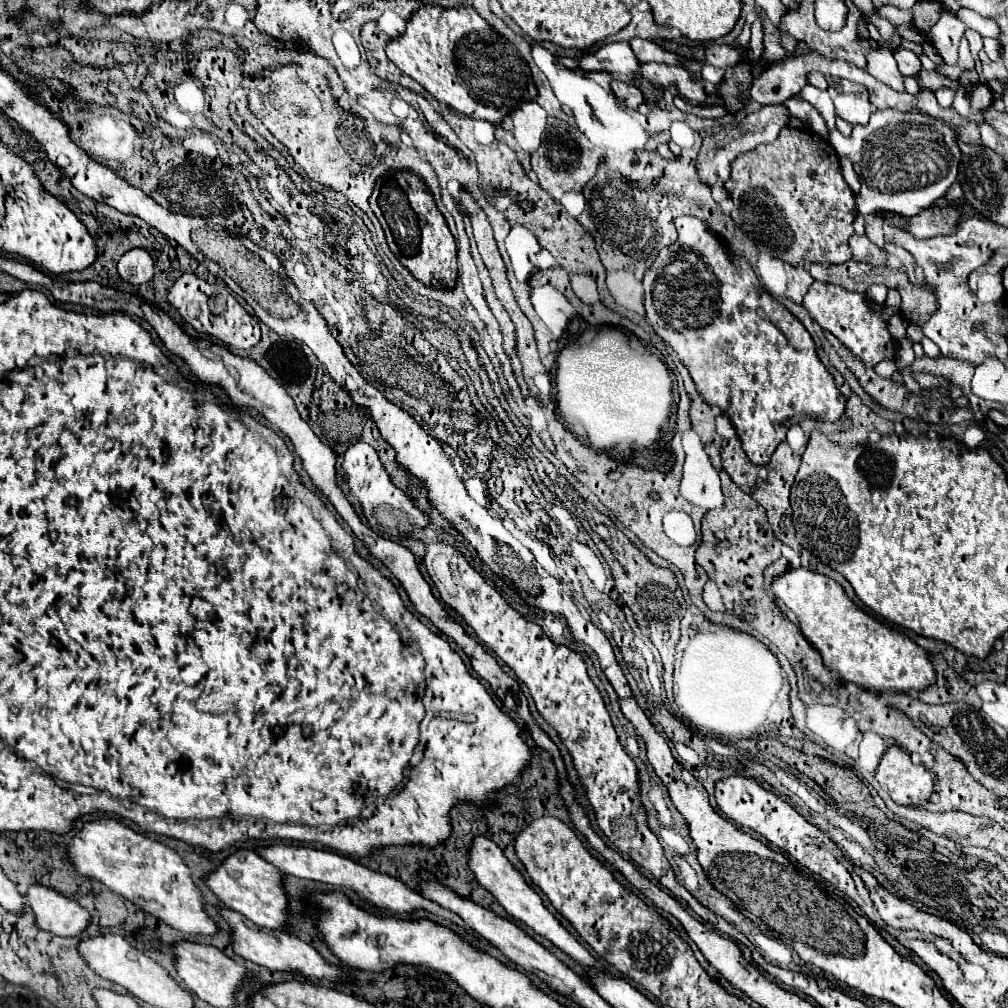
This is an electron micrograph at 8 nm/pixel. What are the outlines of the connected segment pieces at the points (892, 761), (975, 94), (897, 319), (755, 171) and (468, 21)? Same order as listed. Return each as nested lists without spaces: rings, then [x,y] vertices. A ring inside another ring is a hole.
[[[897,745],[883,753],[875,779],[879,785],[887,787],[891,799],[897,805],[909,807],[917,807],[927,801],[933,793],[935,781],[933,773],[929,773],[923,765],[913,765],[911,757]]]
[[[975,85],[972,90],[971,107],[981,111],[985,107],[989,107],[993,103],[993,93],[987,85]]]
[[[895,315],[889,320],[887,328],[892,338],[899,341],[905,338],[908,325],[909,321],[903,316]]]
[[[785,127],[773,143],[743,153],[731,163],[731,179],[725,183],[725,189],[735,203],[731,211],[735,225],[743,229],[761,253],[779,257],[795,267],[811,263],[841,265],[851,259],[847,241],[853,235],[853,219],[857,215],[855,193],[841,175],[839,155],[817,133]]]
[[[419,7],[407,21],[405,33],[387,43],[387,57],[437,101],[471,119],[501,123],[509,111],[537,97],[525,59],[471,7]]]

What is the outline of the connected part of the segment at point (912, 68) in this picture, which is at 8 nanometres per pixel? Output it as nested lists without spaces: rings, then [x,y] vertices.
[[[899,47],[899,49],[893,51],[893,55],[895,55],[895,61],[897,61],[897,65],[899,65],[899,71],[901,71],[905,77],[919,73],[921,61],[919,61],[919,57],[917,57],[915,53]]]

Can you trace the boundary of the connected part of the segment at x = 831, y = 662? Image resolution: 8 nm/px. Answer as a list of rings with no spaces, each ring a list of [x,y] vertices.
[[[799,567],[799,569],[789,569],[787,573],[775,577],[771,583],[771,591],[773,591],[773,599],[775,599],[775,605],[779,607],[779,611],[801,629],[805,639],[821,653],[825,667],[829,671],[835,671],[843,683],[855,683],[855,685],[859,685],[867,691],[875,691],[875,693],[923,691],[925,687],[935,683],[935,669],[933,669],[927,653],[917,643],[913,643],[905,635],[897,633],[897,629],[883,625],[881,621],[873,619],[869,613],[859,609],[845,595],[843,587],[839,583],[835,583],[833,579]]]

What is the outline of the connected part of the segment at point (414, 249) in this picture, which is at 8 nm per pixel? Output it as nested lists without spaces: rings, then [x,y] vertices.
[[[399,171],[397,175],[381,177],[369,203],[385,231],[387,245],[391,247],[393,255],[403,263],[405,269],[411,271],[417,281],[433,289],[453,289],[457,285],[459,271],[455,237],[429,195],[429,189],[421,183],[421,179],[417,179],[417,175]]]

